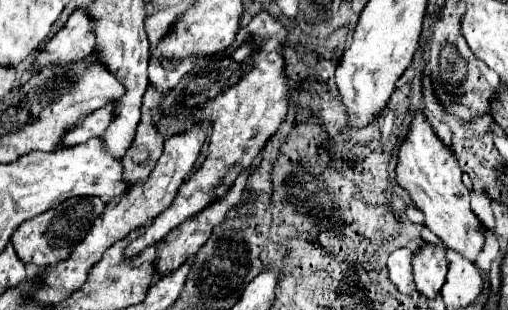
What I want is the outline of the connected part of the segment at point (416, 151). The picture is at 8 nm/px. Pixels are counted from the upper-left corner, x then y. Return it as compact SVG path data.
M416 113L412 129L400 147L396 181L410 193L414 205L426 215L426 227L442 239L442 243L460 253L468 261L476 261L484 247L486 227L478 221L470 207L470 191L462 183L462 169L452 151L434 135L428 119Z

